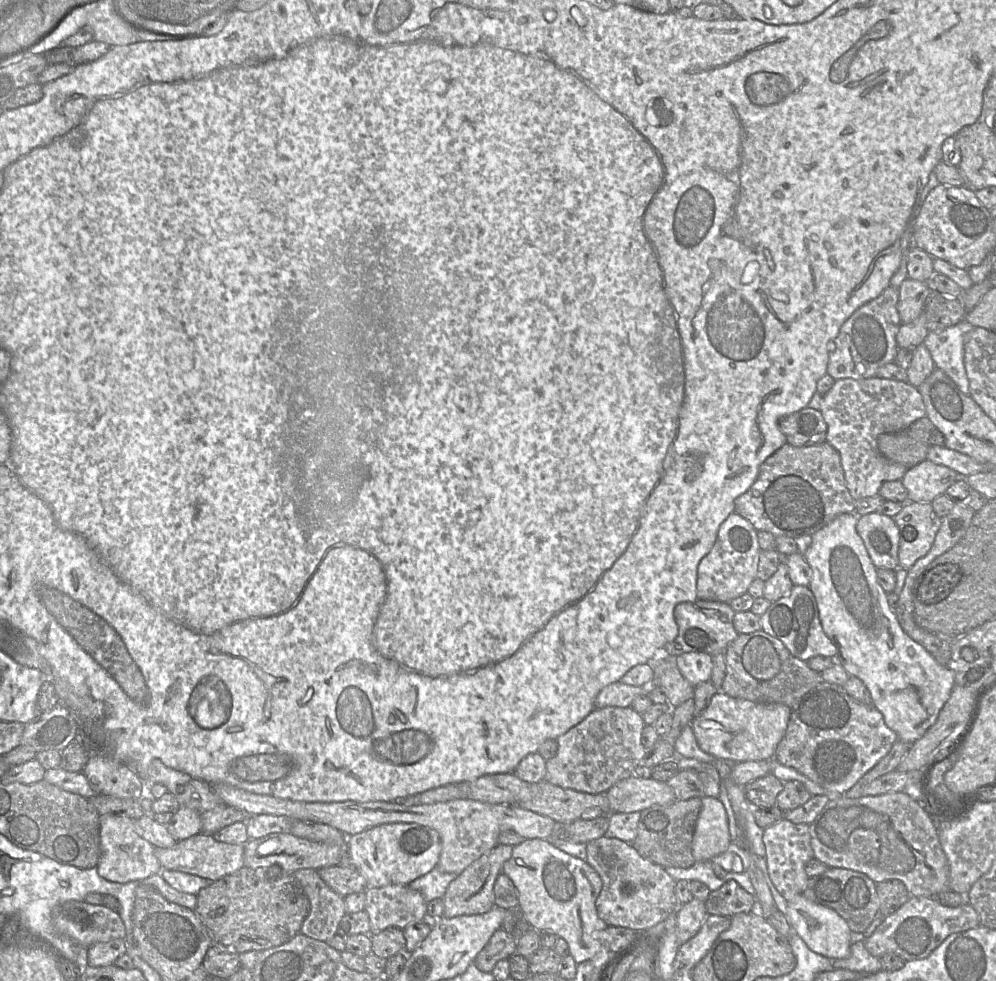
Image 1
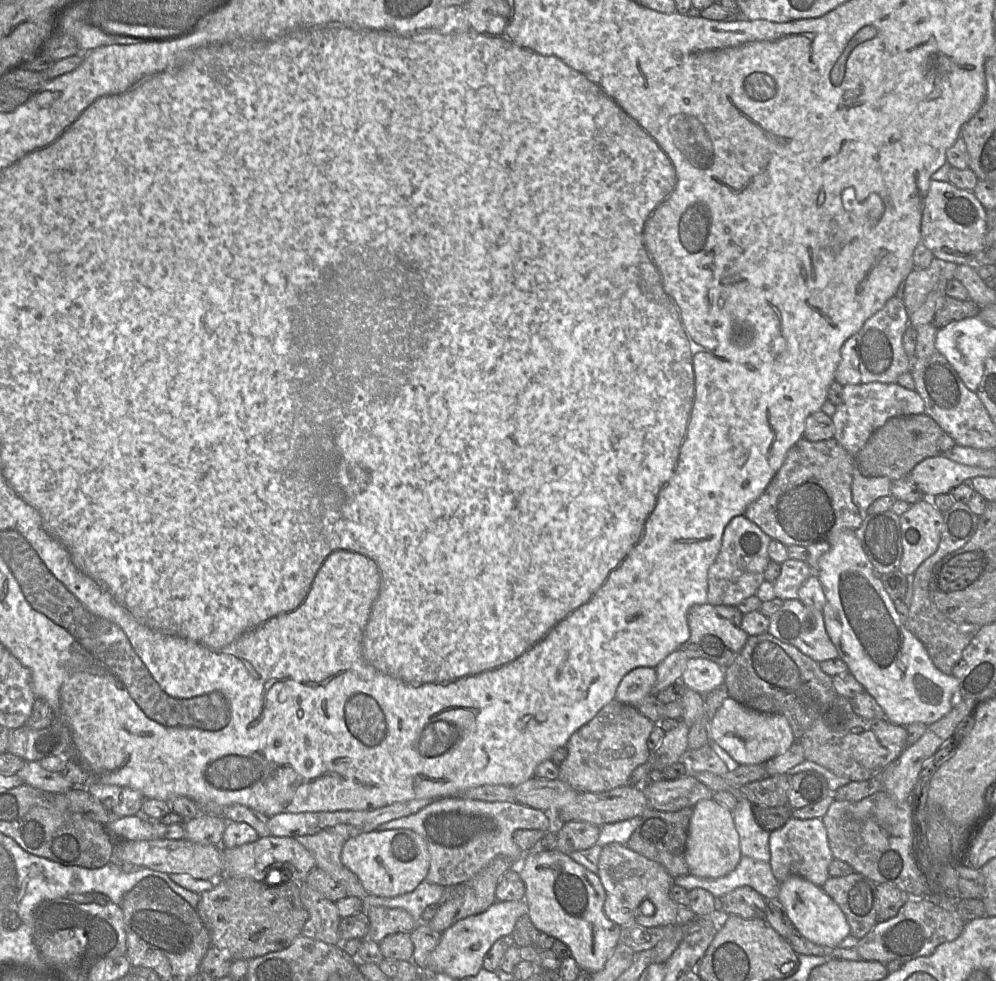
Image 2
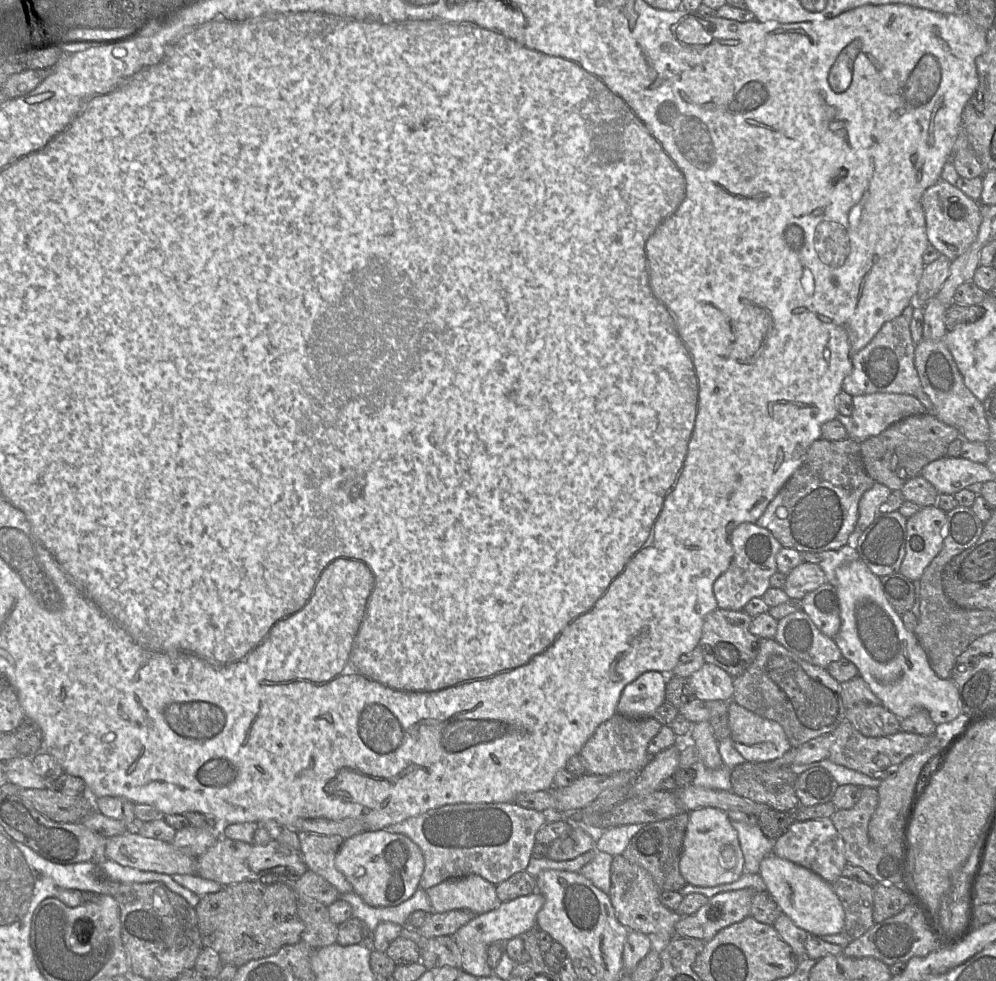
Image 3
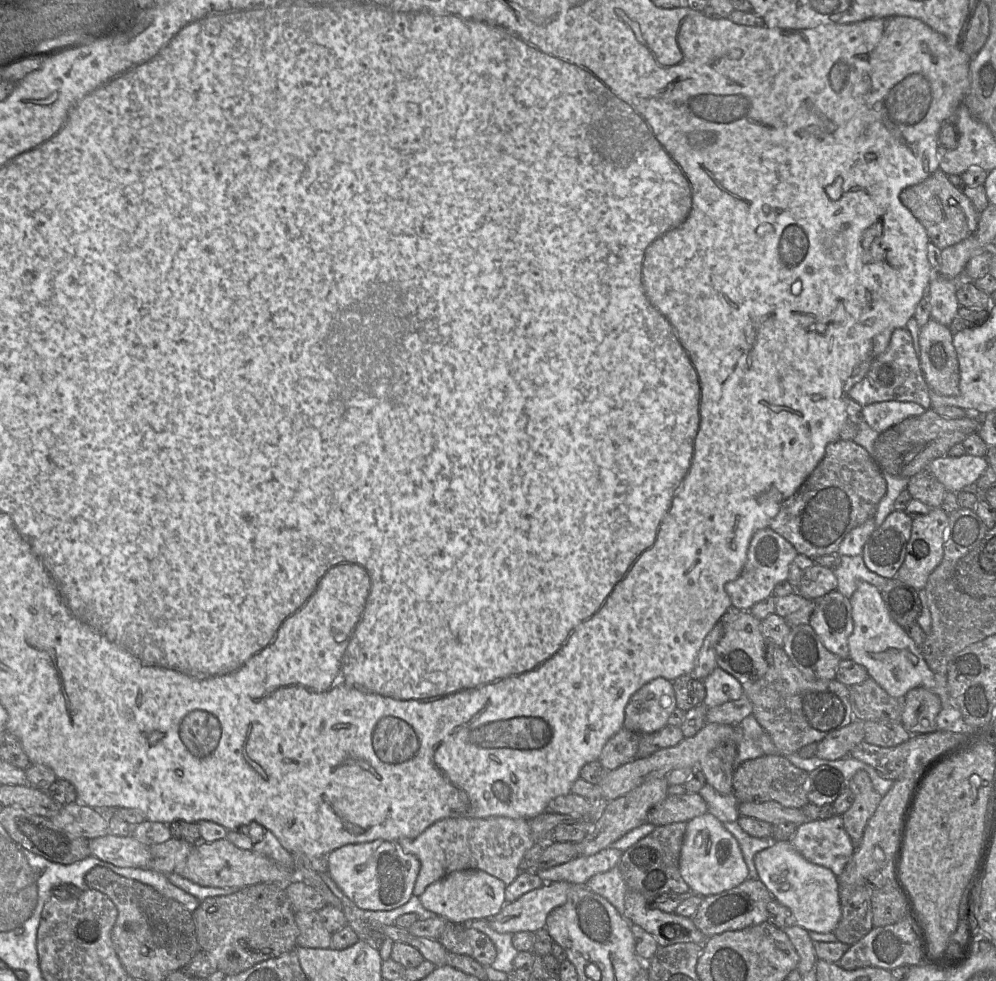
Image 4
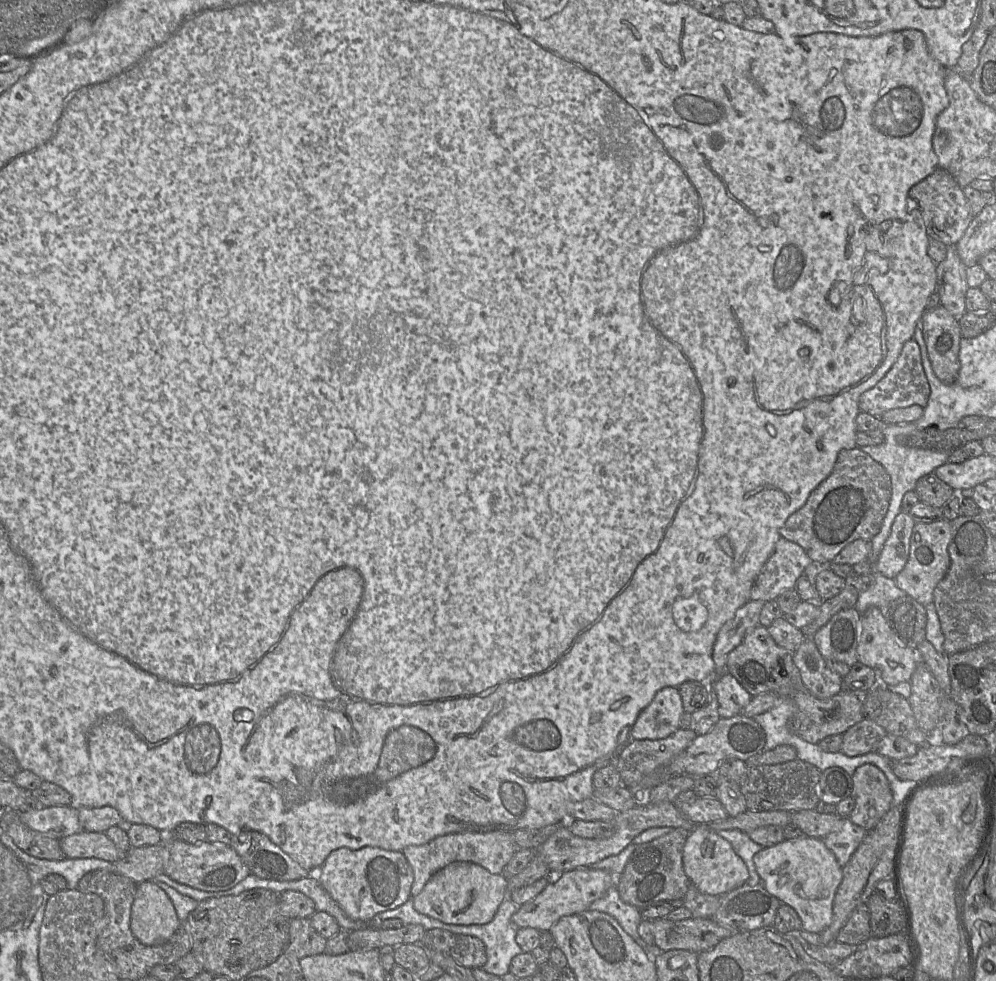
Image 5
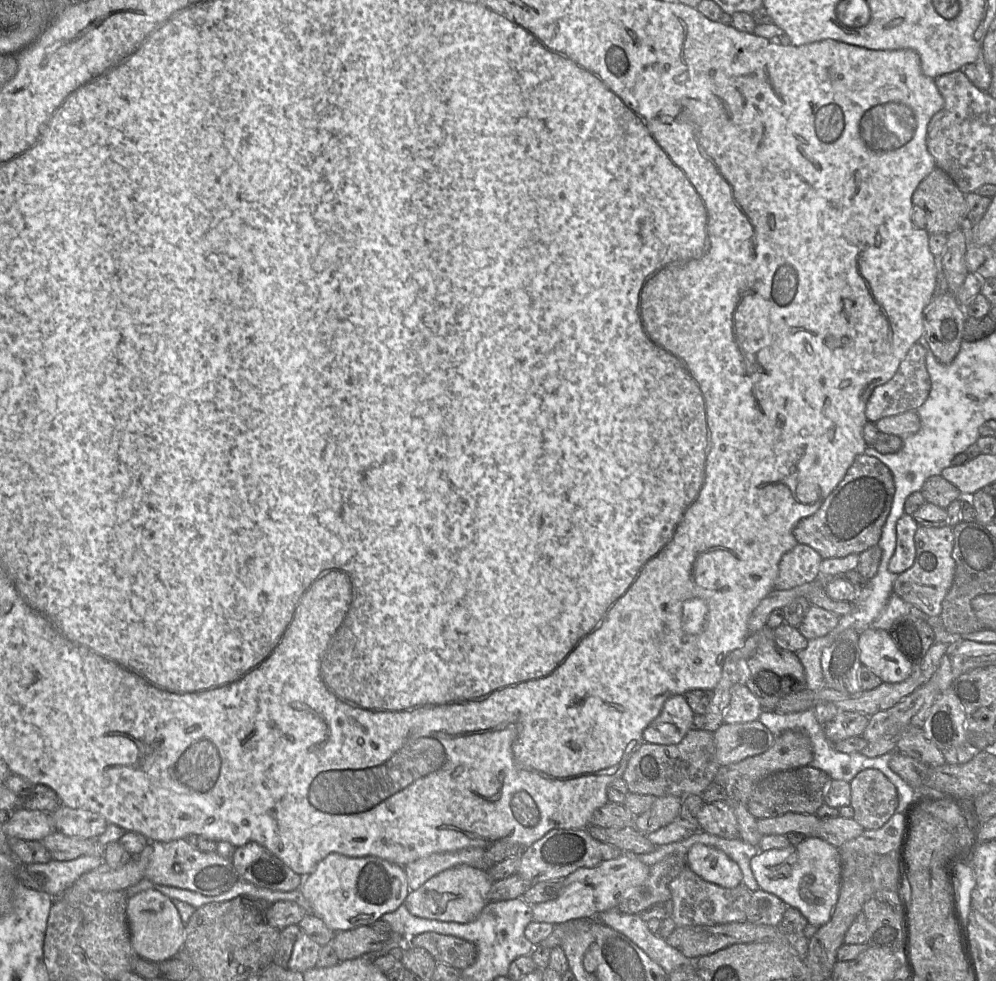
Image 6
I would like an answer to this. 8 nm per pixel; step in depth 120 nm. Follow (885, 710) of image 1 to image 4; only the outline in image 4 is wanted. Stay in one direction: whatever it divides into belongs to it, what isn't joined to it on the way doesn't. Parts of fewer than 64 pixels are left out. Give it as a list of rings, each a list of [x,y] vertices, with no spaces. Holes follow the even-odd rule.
[[[861,581],[851,596],[850,603],[852,606],[853,631],[848,639],[849,658],[864,666],[869,677],[874,679],[892,697],[904,698],[908,691],[916,687],[924,687],[936,694],[941,700],[941,711],[936,718],[937,731],[949,731],[950,726],[962,718],[962,714],[949,695],[948,682],[947,687],[943,687],[936,681],[935,674],[926,663],[921,648],[915,644],[907,630],[892,619],[880,590],[868,582]]]

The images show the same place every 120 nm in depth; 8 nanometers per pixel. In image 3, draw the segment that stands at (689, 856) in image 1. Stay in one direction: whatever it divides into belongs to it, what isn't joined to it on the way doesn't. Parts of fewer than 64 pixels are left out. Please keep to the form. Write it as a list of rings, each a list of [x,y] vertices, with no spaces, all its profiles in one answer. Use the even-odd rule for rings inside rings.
[[[683,811],[671,818],[645,824],[622,854],[629,862],[647,870],[661,892],[680,891],[687,884],[679,864],[689,819],[690,812]]]

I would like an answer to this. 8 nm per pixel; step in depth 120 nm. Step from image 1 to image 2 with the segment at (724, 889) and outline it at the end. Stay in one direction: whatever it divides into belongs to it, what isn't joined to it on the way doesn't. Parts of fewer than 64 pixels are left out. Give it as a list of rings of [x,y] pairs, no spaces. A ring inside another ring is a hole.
[[[742,886],[718,898],[717,909],[745,919],[764,918],[766,899],[751,887]]]

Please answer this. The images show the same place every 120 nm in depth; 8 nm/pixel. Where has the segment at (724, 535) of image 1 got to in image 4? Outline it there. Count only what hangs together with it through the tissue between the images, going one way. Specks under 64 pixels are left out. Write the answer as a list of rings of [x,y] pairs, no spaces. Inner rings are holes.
[[[769,527],[757,530],[749,542],[739,576],[725,585],[731,599],[731,610],[749,611],[754,604],[770,597],[775,586],[787,580],[790,565],[797,555],[794,546],[777,532]]]

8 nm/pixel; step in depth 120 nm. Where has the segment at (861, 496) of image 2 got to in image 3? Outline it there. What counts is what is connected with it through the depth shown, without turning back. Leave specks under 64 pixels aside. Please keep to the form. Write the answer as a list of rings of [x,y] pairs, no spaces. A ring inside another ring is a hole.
[[[875,482],[875,484],[862,495],[858,506],[859,518],[851,534],[851,541],[856,541],[874,521],[876,516],[880,513],[879,507],[887,500],[891,493],[891,489],[887,486]]]

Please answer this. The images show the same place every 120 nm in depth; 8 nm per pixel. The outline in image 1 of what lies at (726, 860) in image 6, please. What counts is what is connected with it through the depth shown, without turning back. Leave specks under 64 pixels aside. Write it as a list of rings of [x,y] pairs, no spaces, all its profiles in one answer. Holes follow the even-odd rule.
[[[703,797],[692,840],[695,861],[711,860],[725,852],[732,842],[723,803],[718,798]]]

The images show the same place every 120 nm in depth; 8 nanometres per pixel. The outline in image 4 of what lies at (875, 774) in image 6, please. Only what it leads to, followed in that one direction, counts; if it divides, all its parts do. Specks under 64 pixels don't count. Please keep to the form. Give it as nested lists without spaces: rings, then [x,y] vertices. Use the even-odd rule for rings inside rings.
[[[863,770],[856,772],[852,777],[849,788],[854,794],[854,802],[842,815],[842,820],[856,850],[861,843],[864,829],[875,813],[882,796],[875,790],[869,775]]]

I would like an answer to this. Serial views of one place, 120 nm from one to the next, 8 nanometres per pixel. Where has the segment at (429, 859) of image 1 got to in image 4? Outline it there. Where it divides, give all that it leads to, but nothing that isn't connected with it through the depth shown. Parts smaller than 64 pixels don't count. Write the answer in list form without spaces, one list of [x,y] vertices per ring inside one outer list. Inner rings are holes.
[[[374,840],[348,844],[327,855],[327,873],[330,878],[355,905],[365,910],[392,910],[405,904],[413,894],[419,869],[419,860],[405,852],[396,841]]]

